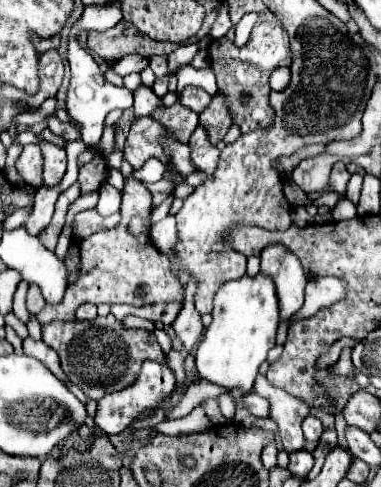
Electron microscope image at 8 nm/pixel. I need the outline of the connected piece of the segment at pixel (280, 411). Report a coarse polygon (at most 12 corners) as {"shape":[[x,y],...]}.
{"shape":[[259,375],[255,393],[271,405],[271,419],[287,453],[301,451],[301,421],[309,407]]}

